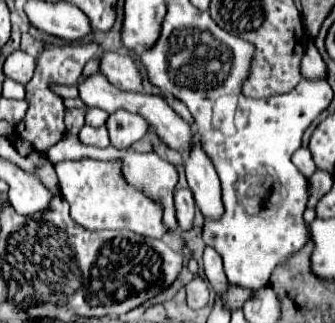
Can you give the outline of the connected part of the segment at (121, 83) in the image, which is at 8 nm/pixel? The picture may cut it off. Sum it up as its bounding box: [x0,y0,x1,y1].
[101,51,143,91]

